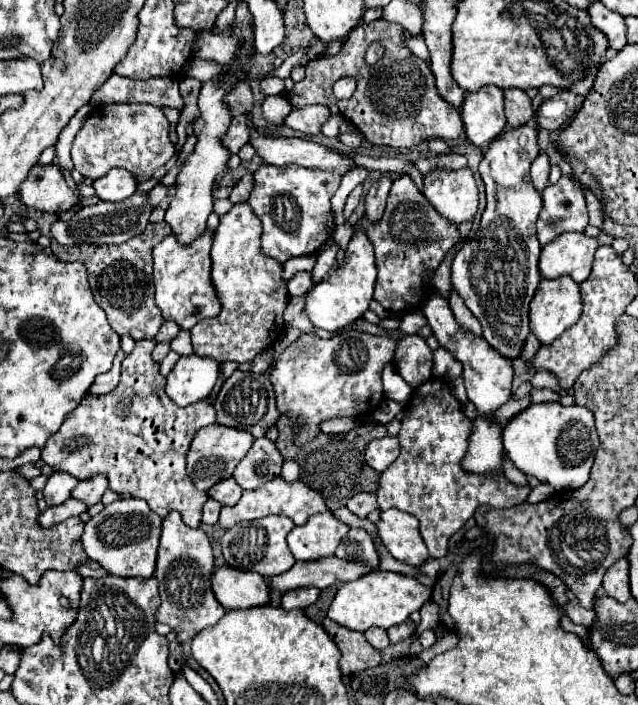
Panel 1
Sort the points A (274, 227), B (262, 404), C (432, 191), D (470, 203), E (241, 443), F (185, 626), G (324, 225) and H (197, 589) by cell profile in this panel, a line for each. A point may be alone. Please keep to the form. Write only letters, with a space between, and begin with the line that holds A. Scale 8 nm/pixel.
A G
B
C D
E
F H

